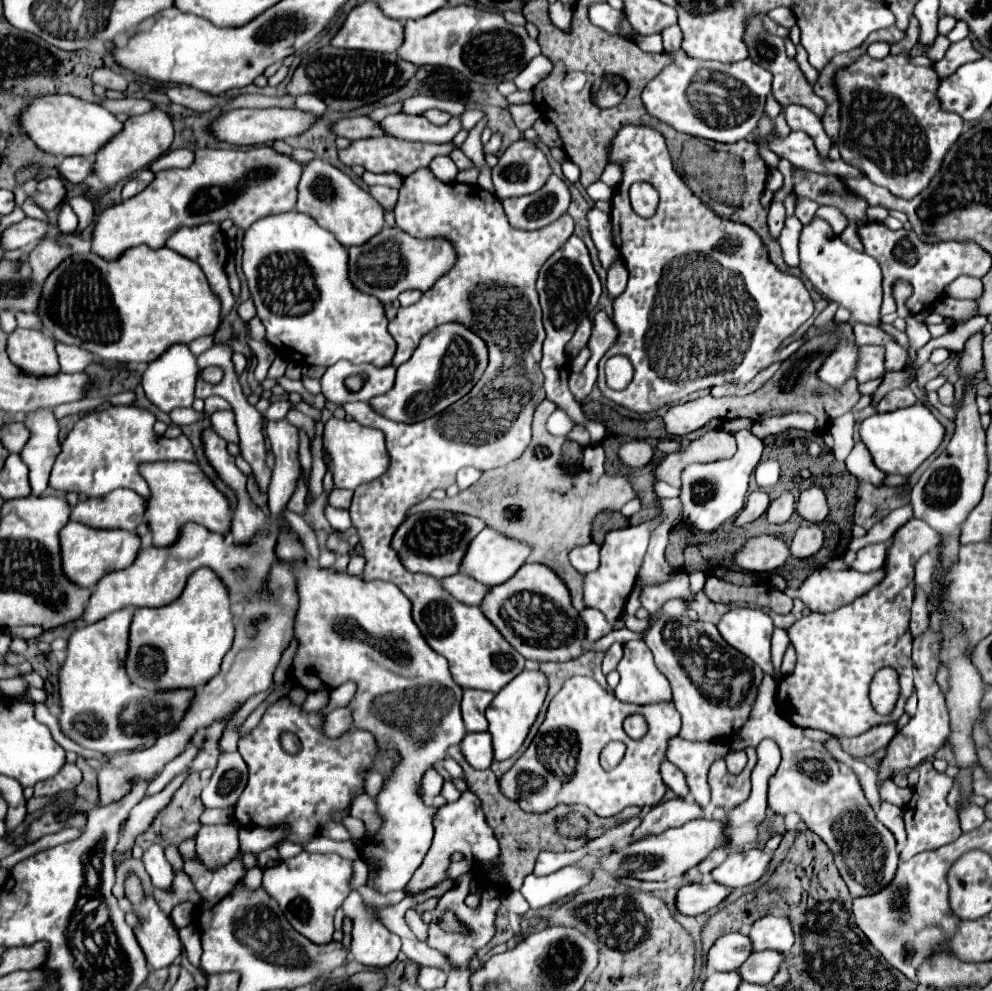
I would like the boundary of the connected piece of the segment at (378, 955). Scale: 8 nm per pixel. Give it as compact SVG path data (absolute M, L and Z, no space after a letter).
M350 892L342 904L344 914L352 918L352 946L350 952L356 962L368 968L390 966L400 952L400 938L386 930L376 920L376 908L366 910L358 892Z

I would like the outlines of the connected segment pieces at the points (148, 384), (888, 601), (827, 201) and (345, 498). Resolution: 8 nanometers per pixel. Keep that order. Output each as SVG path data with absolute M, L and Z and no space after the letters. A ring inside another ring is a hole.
M172 344L162 356L160 360L154 360L146 366L144 374L142 374L142 388L148 396L148 400L152 404L156 404L160 410L170 412L174 408L190 408L194 402L194 384L196 384L196 376L198 376L198 364L196 364L196 356L190 352L188 346L184 344Z
M908 520L894 536L886 556L886 578L876 588L834 612L810 612L788 628L798 660L794 672L780 682L778 706L786 720L800 728L818 728L834 736L860 736L876 724L894 722L902 716L904 704L915 689L910 660L914 566L934 546L938 546L936 532L922 520ZM886 666L896 670L900 692L896 708L882 716L874 710L868 690L874 674Z
M794 168L794 192L798 196L814 200L818 206L834 206L834 208L838 208L848 218L848 226L840 234L842 242L848 244L854 250L860 250L860 252L864 250L862 242L860 242L860 236L858 236L858 230L868 222L868 214L866 214L868 202L862 196L854 194L852 190L848 190L848 186L838 176L834 176L834 174L818 174L818 172L812 172L812 170L806 170L806 168Z
M336 490L336 492L332 492L330 500L332 500L332 504L338 506L338 508L350 508L352 490Z

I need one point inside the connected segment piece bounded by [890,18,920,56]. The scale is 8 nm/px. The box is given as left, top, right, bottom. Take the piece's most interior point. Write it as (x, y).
(911, 38)

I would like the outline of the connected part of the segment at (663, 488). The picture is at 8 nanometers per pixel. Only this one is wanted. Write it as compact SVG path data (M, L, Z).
M659 480L654 484L654 492L658 497L674 498L680 495L680 489L670 486L669 484Z

